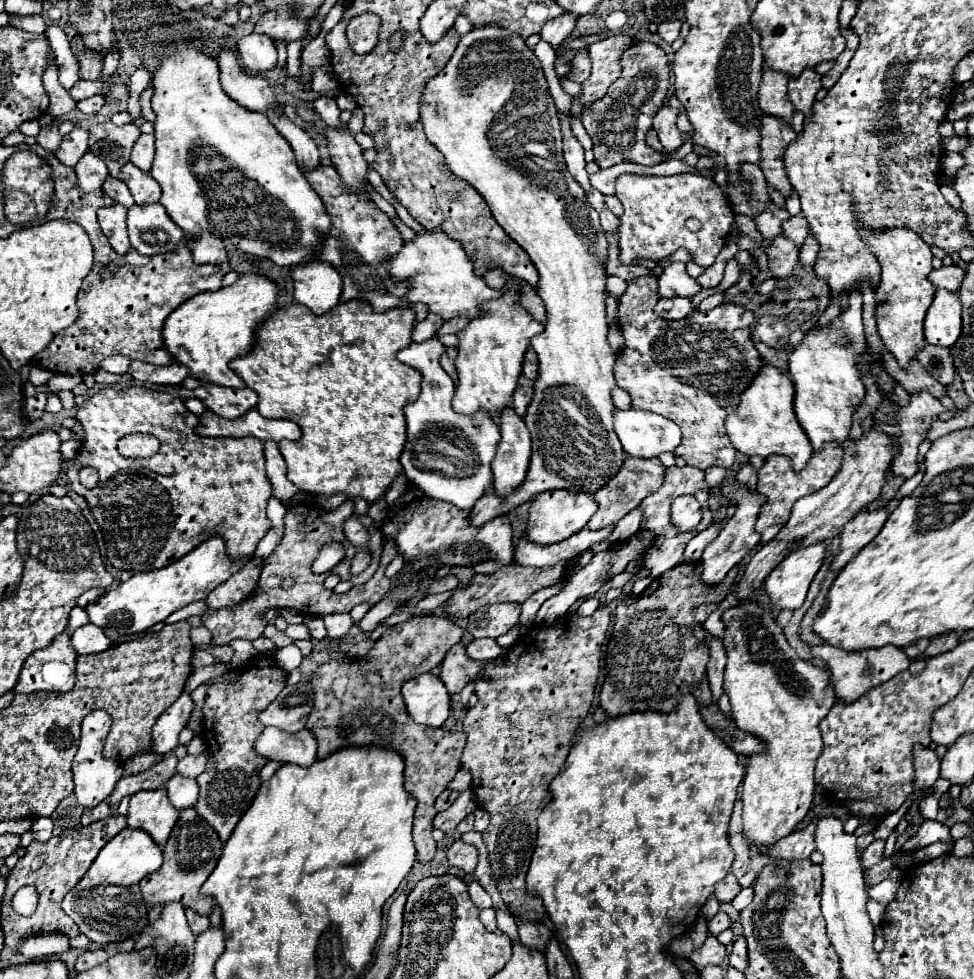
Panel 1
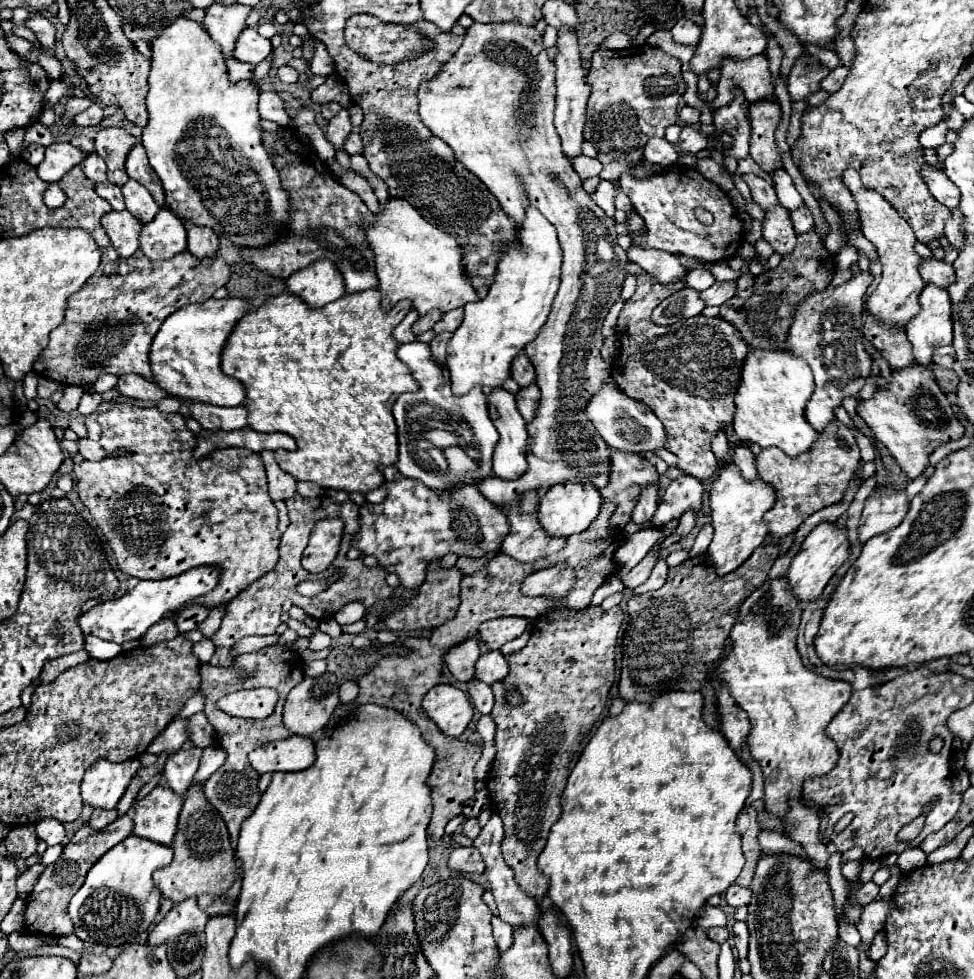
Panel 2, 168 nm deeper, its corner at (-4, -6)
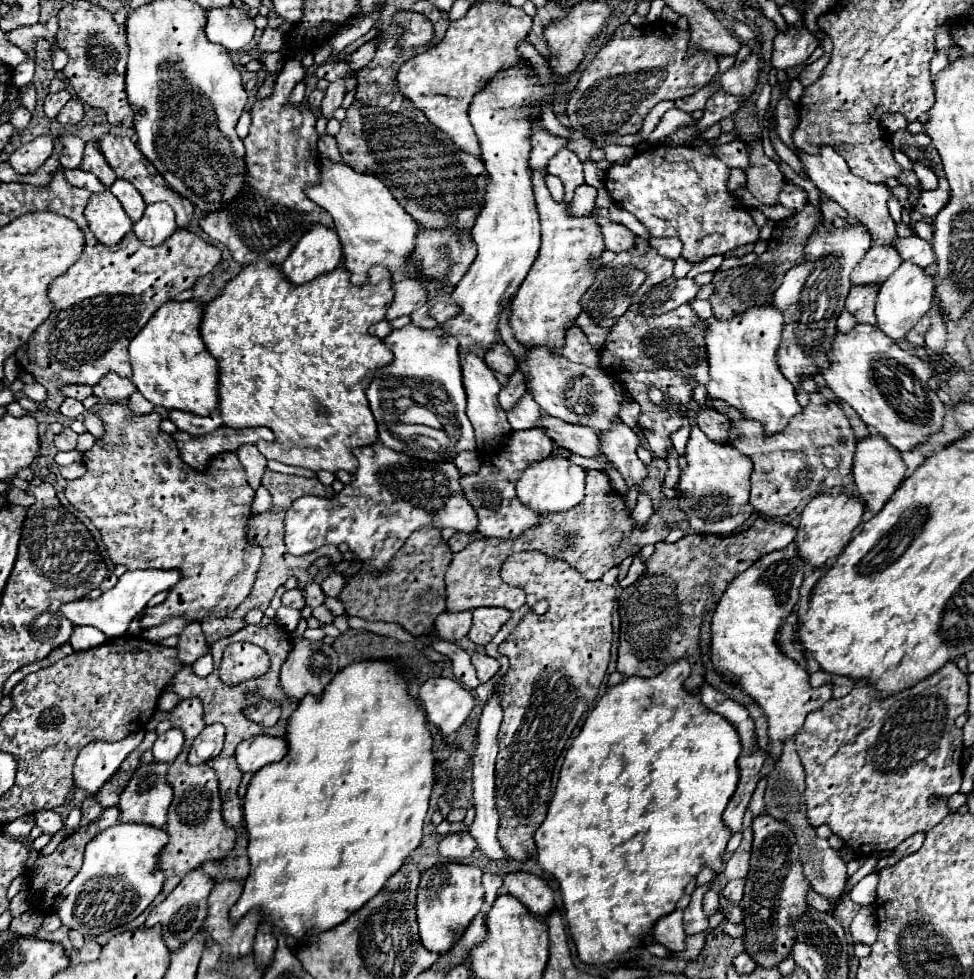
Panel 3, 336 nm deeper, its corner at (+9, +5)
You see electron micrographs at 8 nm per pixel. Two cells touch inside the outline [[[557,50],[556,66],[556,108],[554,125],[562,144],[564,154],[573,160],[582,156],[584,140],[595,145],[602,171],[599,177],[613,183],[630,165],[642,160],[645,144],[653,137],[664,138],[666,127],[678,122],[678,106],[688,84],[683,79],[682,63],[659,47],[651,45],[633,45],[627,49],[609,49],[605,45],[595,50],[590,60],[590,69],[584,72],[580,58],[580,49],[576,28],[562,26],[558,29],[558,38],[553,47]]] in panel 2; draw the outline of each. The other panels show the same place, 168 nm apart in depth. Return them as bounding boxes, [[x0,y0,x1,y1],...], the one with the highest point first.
[[553,26,591,160],[584,45,688,183]]

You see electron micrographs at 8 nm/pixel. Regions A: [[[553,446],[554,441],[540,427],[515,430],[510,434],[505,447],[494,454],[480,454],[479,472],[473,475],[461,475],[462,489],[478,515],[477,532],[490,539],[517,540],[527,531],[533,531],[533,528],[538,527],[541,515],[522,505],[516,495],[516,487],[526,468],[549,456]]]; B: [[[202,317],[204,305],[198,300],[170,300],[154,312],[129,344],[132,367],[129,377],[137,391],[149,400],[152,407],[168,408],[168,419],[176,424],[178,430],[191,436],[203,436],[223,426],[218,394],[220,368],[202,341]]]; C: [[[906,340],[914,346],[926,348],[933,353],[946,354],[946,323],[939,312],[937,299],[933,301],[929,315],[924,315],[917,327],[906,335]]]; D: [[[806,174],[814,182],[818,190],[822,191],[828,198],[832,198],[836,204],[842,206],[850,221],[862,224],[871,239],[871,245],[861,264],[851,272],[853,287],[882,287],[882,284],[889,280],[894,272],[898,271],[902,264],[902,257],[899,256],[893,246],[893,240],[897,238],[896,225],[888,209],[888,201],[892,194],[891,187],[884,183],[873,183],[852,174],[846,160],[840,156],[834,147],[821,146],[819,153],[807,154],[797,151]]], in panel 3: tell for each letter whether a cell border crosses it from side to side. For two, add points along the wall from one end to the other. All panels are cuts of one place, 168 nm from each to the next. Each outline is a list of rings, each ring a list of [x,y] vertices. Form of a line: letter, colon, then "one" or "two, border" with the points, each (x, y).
A: one
B: two, border (218, 409), (214, 408), (205, 415), (177, 408), (173, 408), (170, 411)
C: two, border (929, 315), (930, 326), (924, 336), (925, 343)
D: one

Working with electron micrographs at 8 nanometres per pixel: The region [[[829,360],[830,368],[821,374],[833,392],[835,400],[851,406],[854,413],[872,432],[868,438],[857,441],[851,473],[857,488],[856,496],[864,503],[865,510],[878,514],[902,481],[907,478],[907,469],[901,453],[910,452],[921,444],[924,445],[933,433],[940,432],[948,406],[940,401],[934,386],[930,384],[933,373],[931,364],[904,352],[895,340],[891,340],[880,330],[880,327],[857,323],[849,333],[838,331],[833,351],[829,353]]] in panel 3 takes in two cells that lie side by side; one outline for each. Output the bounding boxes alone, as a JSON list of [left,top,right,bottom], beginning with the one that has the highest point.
[[821,323,948,452],[851,434,907,514]]

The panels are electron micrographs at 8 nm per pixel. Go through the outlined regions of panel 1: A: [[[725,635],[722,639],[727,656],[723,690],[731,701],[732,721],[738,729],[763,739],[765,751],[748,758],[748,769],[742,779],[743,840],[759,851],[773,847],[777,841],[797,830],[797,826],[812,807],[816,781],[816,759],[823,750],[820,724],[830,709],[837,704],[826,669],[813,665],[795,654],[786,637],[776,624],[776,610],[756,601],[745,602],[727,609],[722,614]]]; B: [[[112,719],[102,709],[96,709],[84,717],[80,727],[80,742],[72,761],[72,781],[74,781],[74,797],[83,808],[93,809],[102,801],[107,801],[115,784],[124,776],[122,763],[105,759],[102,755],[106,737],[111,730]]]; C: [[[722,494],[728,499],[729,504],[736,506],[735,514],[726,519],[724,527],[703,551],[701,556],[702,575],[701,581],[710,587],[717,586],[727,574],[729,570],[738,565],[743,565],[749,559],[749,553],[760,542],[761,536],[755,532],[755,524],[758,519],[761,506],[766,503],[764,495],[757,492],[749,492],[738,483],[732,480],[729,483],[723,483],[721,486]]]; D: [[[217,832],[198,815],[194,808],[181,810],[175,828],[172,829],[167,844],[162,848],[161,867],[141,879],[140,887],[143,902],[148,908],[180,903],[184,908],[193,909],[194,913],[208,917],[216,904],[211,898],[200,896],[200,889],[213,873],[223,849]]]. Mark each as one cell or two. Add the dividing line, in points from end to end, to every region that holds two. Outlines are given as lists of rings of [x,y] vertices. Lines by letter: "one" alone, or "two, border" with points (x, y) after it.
A: one
B: one
C: one
D: one

